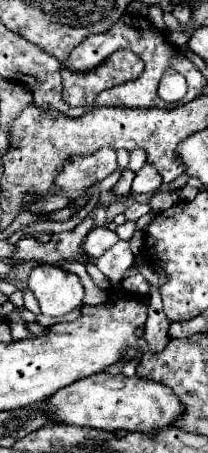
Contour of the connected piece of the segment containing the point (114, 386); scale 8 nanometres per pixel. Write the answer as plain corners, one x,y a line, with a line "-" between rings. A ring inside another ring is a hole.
95,373
79,379
57,391
49,401
59,421
81,427
95,427
105,431
129,431
129,433
153,433
173,425
183,415
183,405
177,395
163,383
155,383
143,377
125,377
121,373

